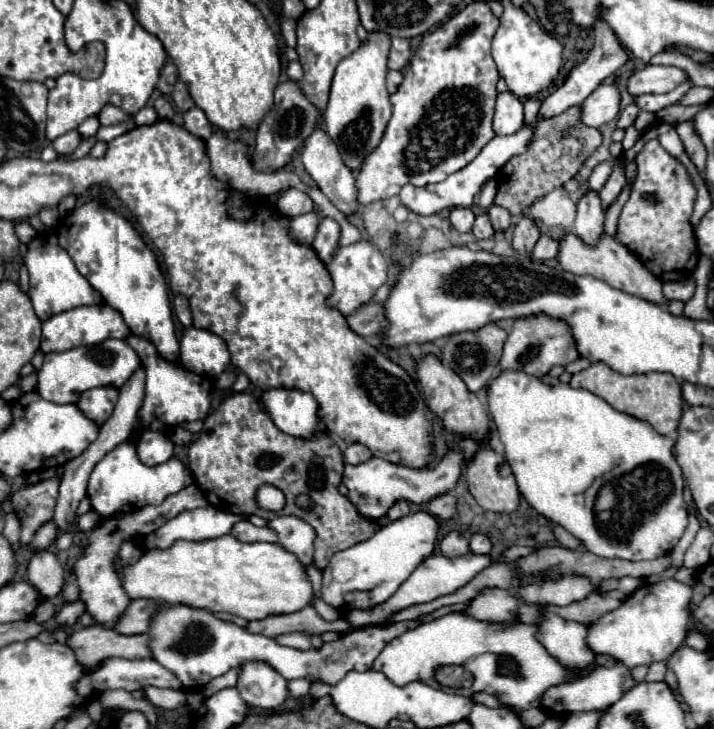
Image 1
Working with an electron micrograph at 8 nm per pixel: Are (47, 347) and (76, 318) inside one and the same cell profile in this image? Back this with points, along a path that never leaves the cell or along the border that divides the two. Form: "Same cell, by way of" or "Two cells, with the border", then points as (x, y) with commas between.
Same cell, by way of (53, 344), (63, 340), (75, 333)

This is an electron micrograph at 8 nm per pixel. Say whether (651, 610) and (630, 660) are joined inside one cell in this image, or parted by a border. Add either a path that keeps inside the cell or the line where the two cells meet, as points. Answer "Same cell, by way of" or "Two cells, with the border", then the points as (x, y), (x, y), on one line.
Same cell, by way of (636, 633)

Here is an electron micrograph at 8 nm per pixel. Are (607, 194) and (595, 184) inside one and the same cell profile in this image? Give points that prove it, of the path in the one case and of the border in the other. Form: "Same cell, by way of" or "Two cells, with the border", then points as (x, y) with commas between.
Two cells, with the border (598, 192), (600, 191), (600, 189), (602, 189), (602, 187), (606, 184), (606, 181), (610, 178), (610, 175), (614, 170), (615, 160)

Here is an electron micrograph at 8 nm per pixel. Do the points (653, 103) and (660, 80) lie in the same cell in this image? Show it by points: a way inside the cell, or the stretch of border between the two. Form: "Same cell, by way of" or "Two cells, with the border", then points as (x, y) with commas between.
Two cells, with the border (635, 98), (643, 94), (669, 93), (680, 83), (689, 80)

